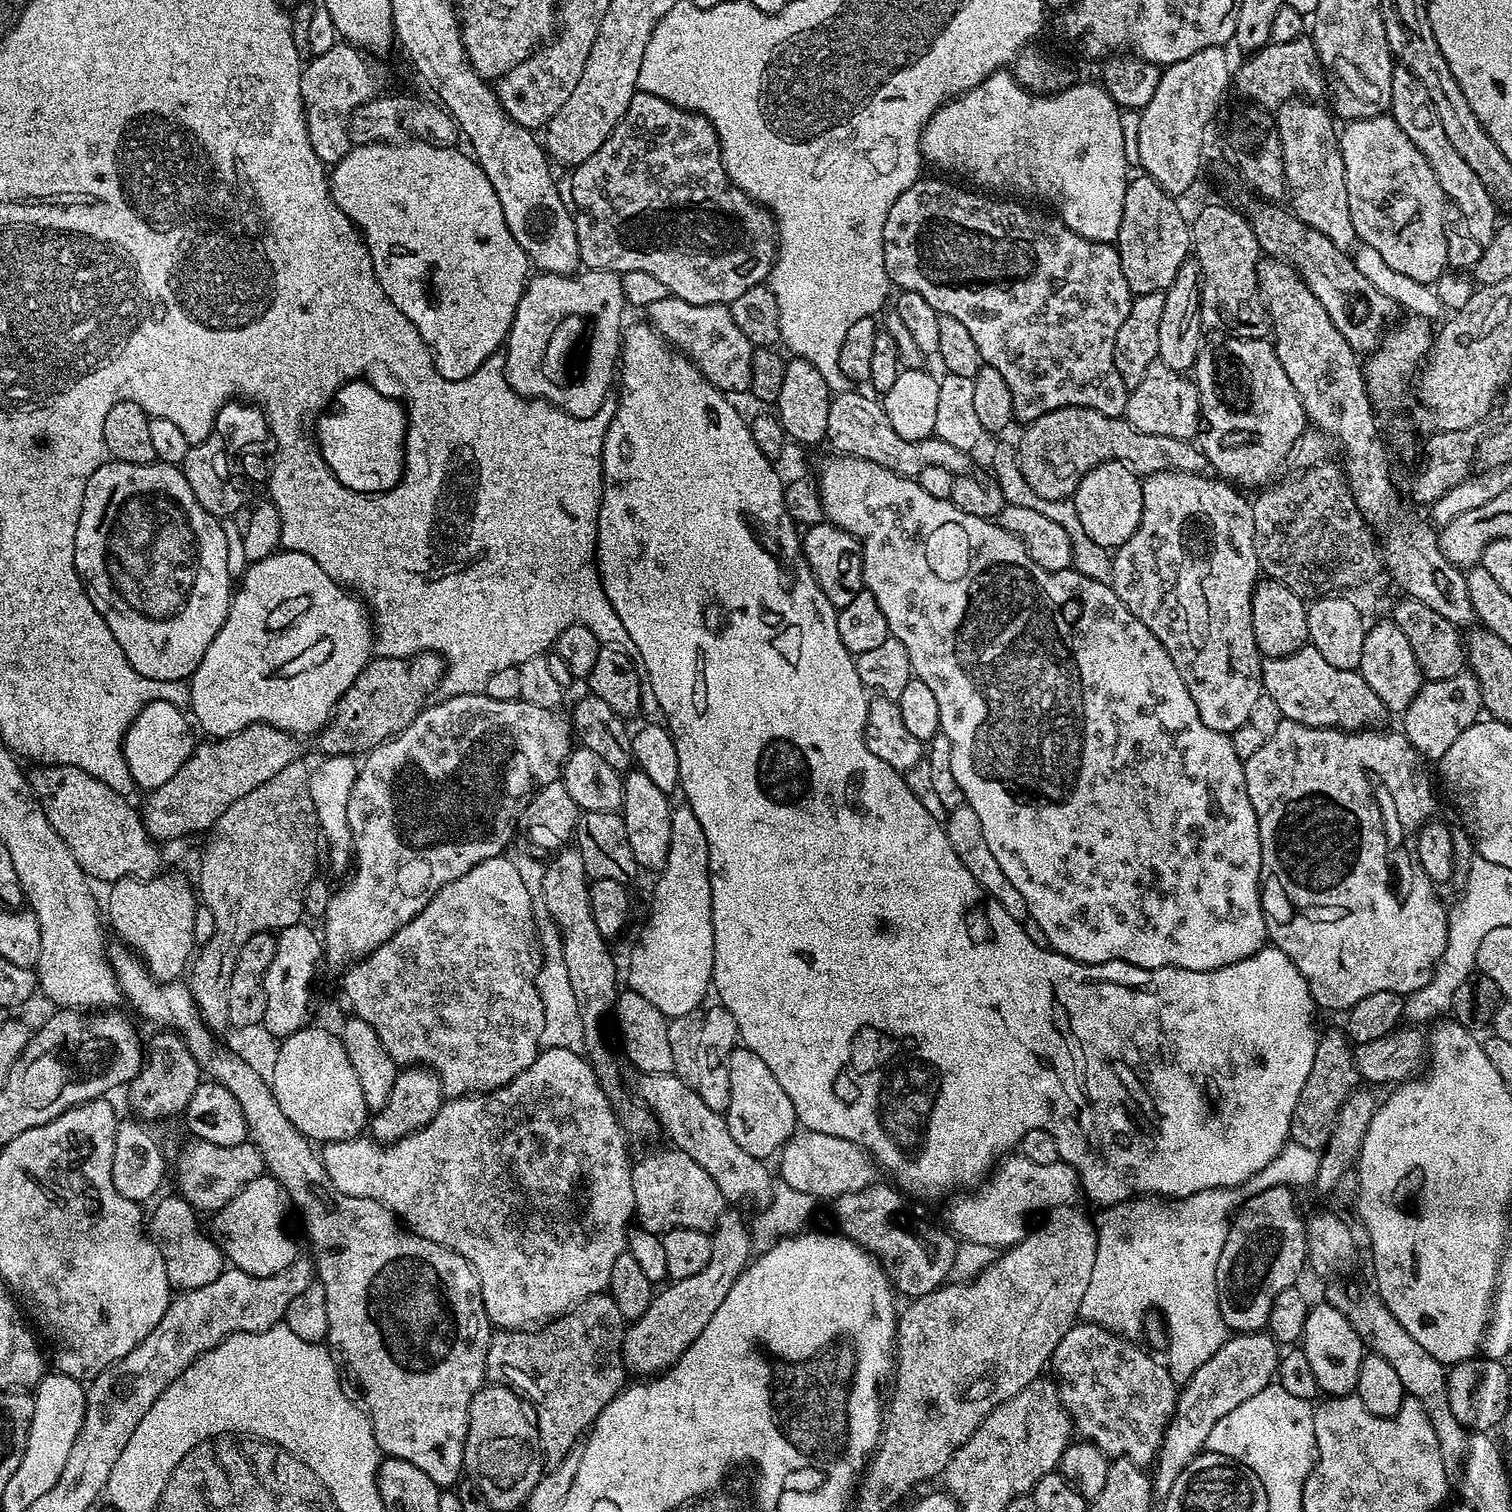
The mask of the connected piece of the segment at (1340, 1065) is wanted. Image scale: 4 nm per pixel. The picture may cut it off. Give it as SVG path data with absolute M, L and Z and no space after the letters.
M1328 1028L1319 1033L1314 1050L1314 1066L1310 1066L1310 1078L1306 1078L1306 1086L1302 1086L1292 1119L1290 1140L1297 1148L1307 1148L1309 1153L1316 1154L1328 1147L1340 1111L1358 1088L1353 1051L1353 1045L1341 1029L1339 1032L1336 1028Z

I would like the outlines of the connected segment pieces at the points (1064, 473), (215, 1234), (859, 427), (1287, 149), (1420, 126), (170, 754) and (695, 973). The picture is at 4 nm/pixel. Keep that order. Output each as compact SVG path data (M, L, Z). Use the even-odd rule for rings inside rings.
M1063 408L1032 421L1018 441L1022 474L1034 494L1042 498L1067 500L1075 497L1076 487L1094 466L1117 460L1143 478L1159 472L1209 471L1203 451L1193 441L1165 438L1163 434L1142 434L1133 424L1118 416L1107 416L1093 408Z
M265 1174L234 1194L234 1198L230 1198L230 1202L226 1202L226 1206L211 1217L212 1241L220 1247L221 1254L231 1267L251 1276L278 1274L293 1264L298 1255L295 1242L284 1229L288 1212L290 1201L286 1190L282 1190L274 1177Z
M845 390L833 395L830 418L826 421L827 443L832 443L837 453L878 462L878 466L886 466L886 470L892 470L894 474L913 478L919 477L920 472L926 470L926 466L942 466L942 470L953 474L964 474L969 471L969 453L958 450L958 446L950 446L950 442L942 442L935 438L902 438L894 431L894 426L890 426L890 418L886 418L886 410L879 399L852 391Z
M1293 98L1275 109L1274 127L1280 139L1284 177L1288 183L1286 196L1289 201L1292 199L1290 208L1297 218L1307 226L1326 234L1326 237L1330 238L1334 245L1340 247L1342 251L1351 253L1357 247L1358 237L1354 230L1354 222L1350 218L1350 198L1346 194L1346 174L1340 153L1338 128L1332 125L1333 113L1325 105L1324 108L1320 102L1313 102L1308 98Z
M1396 66L1392 70L1390 90L1390 115L1394 122L1398 122L1406 138L1410 138L1410 142L1414 142L1418 150L1422 150L1422 158L1430 162L1430 170L1434 170L1434 178L1438 178L1438 186L1442 186L1445 197L1454 206L1458 206L1458 210L1462 210L1462 219L1467 223L1470 234L1478 243L1486 246L1502 223L1501 209L1492 201L1492 195L1482 178L1478 178L1478 174L1470 170L1466 158L1462 158L1462 154L1458 154L1458 150L1454 150L1454 146L1446 139L1442 122L1438 122L1438 114L1434 114L1434 106L1430 102L1430 93L1426 86L1422 86L1422 82L1409 68Z
M155 700L136 715L126 730L124 757L132 775L132 783L137 789L151 790L162 786L162 782L170 782L170 778L174 778L174 774L178 774L178 770L182 770L184 763L192 757L194 739L188 729L189 717L186 712L184 717L184 712L181 705Z
M691 808L673 809L670 830L670 852L659 880L654 886L648 920L628 960L629 989L642 994L664 1016L674 1019L699 1009L711 989L713 974L713 886L709 874L709 842L702 824Z

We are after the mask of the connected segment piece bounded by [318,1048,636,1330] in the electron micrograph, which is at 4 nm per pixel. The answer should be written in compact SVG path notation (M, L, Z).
M544 1048L540 1055L536 1057L536 1061L530 1066L526 1066L526 1070L522 1070L522 1074L518 1074L510 1082L506 1082L500 1088L492 1088L488 1092L474 1092L471 1096L458 1096L455 1098L445 1099L440 1105L438 1114L434 1114L434 1118L424 1128L419 1128L414 1134L410 1134L406 1138L402 1138L393 1144L379 1144L377 1140L369 1138L367 1135L361 1134L354 1140L330 1140L327 1141L319 1149L318 1155L320 1161L324 1163L324 1170L328 1173L328 1181L338 1190L342 1190L342 1194L350 1194L354 1198L374 1198L374 1202L382 1202L382 1206L391 1208L394 1215L399 1218L411 1231L416 1232L422 1238L430 1238L430 1242L438 1242L442 1246L446 1246L450 1250L454 1250L454 1254L462 1254L462 1258L466 1258L466 1262L470 1262L470 1266L475 1270L476 1277L480 1280L482 1286L482 1302L486 1306L486 1314L488 1315L488 1323L500 1330L528 1330L533 1326L543 1325L549 1320L555 1320L557 1316L563 1316L569 1312L575 1304L581 1304L587 1296L601 1295L607 1289L610 1282L610 1269L614 1267L614 1261L618 1259L618 1254L626 1251L628 1242L628 1234L630 1225L634 1220L636 1207L634 1206L634 1186L632 1185L632 1164L628 1160L628 1144L624 1141L626 1137L626 1128L616 1117L616 1112L612 1109L609 1093L604 1091L604 1087L600 1085L600 1080L596 1077L596 1071L592 1069L592 1065L581 1053L571 1052L565 1048Z

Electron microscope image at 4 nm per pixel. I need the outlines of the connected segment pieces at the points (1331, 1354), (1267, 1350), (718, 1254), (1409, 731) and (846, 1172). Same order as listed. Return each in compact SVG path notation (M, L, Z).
M1321 1302L1309 1307L1302 1347L1325 1397L1350 1396L1355 1393L1358 1370L1362 1370L1362 1358L1366 1355L1366 1349L1352 1323L1333 1304Z
M1267 1331L1241 1332L1229 1335L1220 1349L1179 1389L1177 1406L1161 1440L1160 1450L1155 1458L1150 1479L1152 1491L1163 1498L1170 1494L1170 1486L1182 1474L1182 1470L1207 1445L1210 1430L1218 1418L1226 1418L1230 1410L1242 1406L1246 1398L1254 1398L1266 1385L1273 1383L1276 1367L1280 1365L1281 1345L1277 1344Z
M725 1210L716 1219L715 1228L710 1232L710 1262L698 1274L690 1274L690 1278L669 1283L669 1288L661 1287L653 1295L650 1306L646 1306L646 1314L631 1321L624 1329L622 1342L622 1358L625 1369L636 1378L651 1378L675 1364L678 1357L688 1349L706 1330L706 1322L714 1318L714 1310L726 1302L726 1294L734 1286L734 1282L744 1273L753 1257L752 1238L749 1225L738 1213Z
M1471 671L1460 672L1454 678L1429 680L1421 683L1414 702L1402 713L1404 737L1418 750L1425 761L1438 762L1458 739L1458 734L1475 724L1481 715L1480 683Z
M797 1131L778 1153L779 1179L794 1186L796 1192L810 1194L817 1201L834 1202L842 1194L854 1194L866 1190L877 1179L878 1165L868 1151L846 1138L838 1138L825 1132Z

